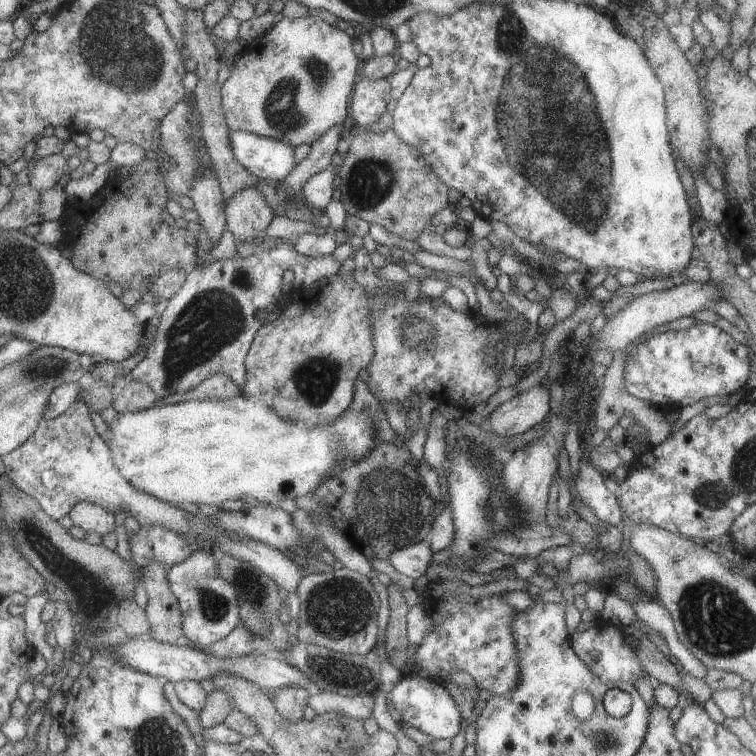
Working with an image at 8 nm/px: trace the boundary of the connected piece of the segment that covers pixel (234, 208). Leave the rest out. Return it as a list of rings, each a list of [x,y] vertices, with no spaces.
[[[256,187],[247,188],[228,199],[225,202],[225,215],[227,229],[235,236],[237,245],[240,246],[241,244],[242,246],[242,243],[250,243],[249,247],[252,246],[254,238],[261,238],[275,216],[265,198],[259,193],[259,190],[256,190]]]

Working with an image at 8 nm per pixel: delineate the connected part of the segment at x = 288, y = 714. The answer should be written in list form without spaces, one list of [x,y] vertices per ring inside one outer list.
[[[292,685],[277,688],[271,697],[271,701],[284,718],[299,721],[304,716],[304,709],[308,705],[307,700],[310,695],[310,690]]]

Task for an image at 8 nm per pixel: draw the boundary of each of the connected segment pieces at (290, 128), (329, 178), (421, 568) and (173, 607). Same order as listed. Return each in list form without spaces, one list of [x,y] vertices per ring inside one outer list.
[[[311,14],[309,16],[299,16],[297,18],[284,17],[280,22],[276,23],[265,35],[261,37],[253,36],[249,39],[249,43],[244,47],[242,56],[235,61],[231,68],[231,75],[221,86],[221,101],[225,112],[227,125],[233,131],[246,131],[257,134],[261,137],[274,139],[296,148],[300,144],[312,145],[318,138],[333,126],[348,124],[350,122],[350,103],[355,84],[360,77],[361,64],[363,58],[356,56],[354,52],[354,38],[351,38],[346,32],[338,29],[335,25],[326,23],[320,15]]]
[[[324,169],[318,174],[312,175],[301,190],[304,202],[316,212],[324,210],[334,196],[334,174]]]
[[[420,541],[395,550],[388,560],[398,572],[416,579],[426,574],[434,553],[429,542]]]
[[[158,561],[147,562],[142,569],[147,590],[147,617],[151,624],[152,639],[174,645],[184,634],[181,608],[171,591],[165,566]]]

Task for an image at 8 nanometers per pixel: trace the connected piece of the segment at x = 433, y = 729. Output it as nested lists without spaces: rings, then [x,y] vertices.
[[[420,676],[401,677],[394,688],[387,694],[387,700],[391,701],[396,710],[400,711],[402,722],[408,726],[414,726],[432,738],[453,739],[460,732],[464,720],[460,717],[459,706],[450,696],[442,682],[434,678]]]

